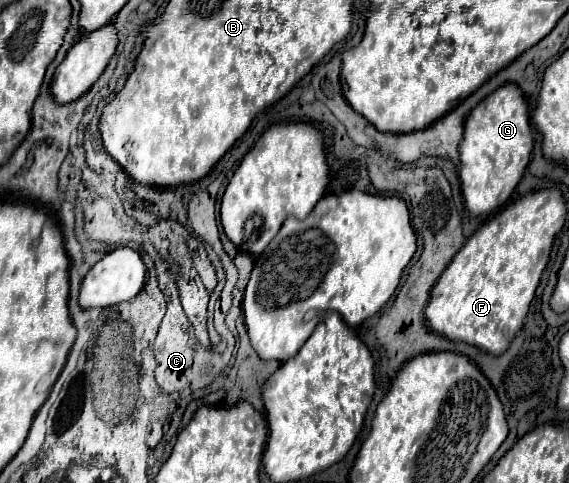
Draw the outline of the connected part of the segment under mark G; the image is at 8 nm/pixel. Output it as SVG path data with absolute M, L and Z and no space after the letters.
M503 85L487 95L467 117L461 153L461 191L471 215L489 215L503 207L517 187L533 151L533 127L529 105L517 85Z

